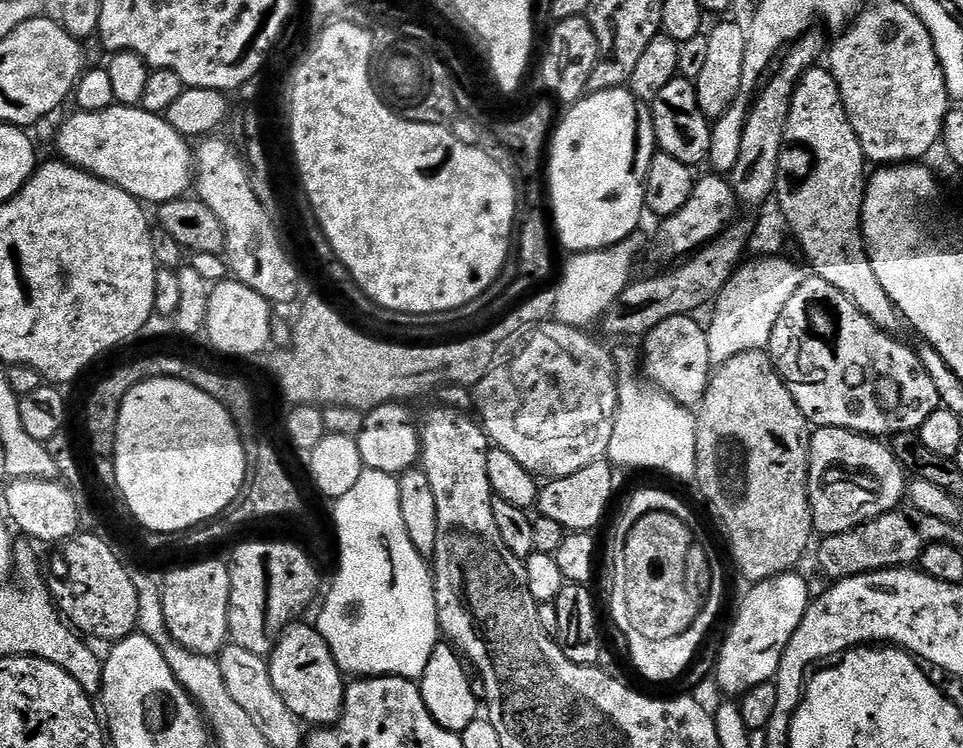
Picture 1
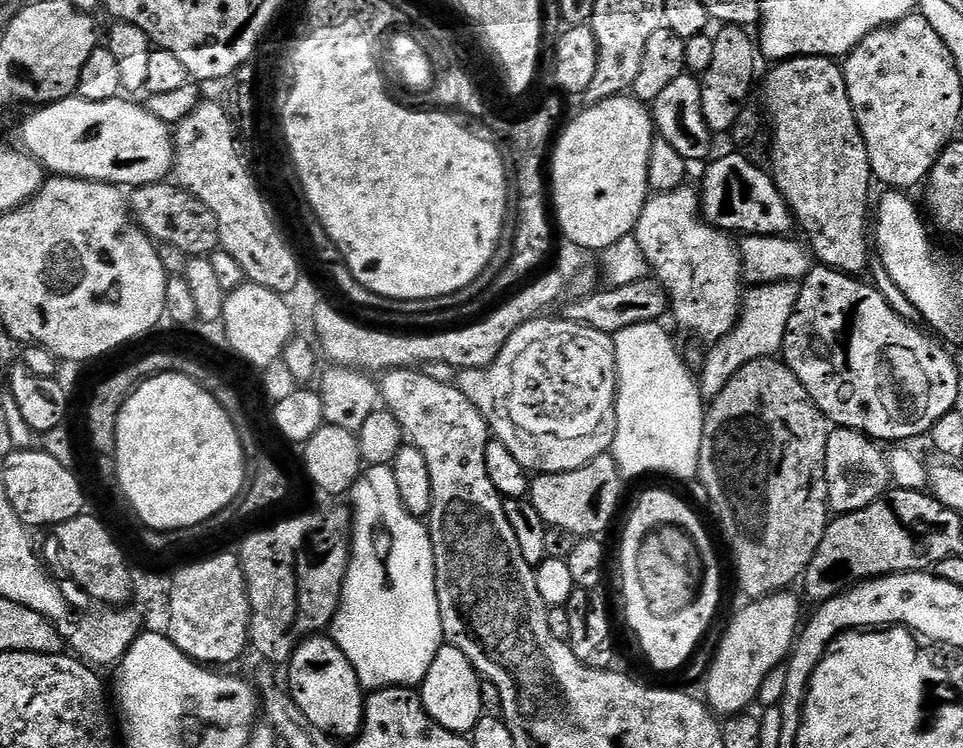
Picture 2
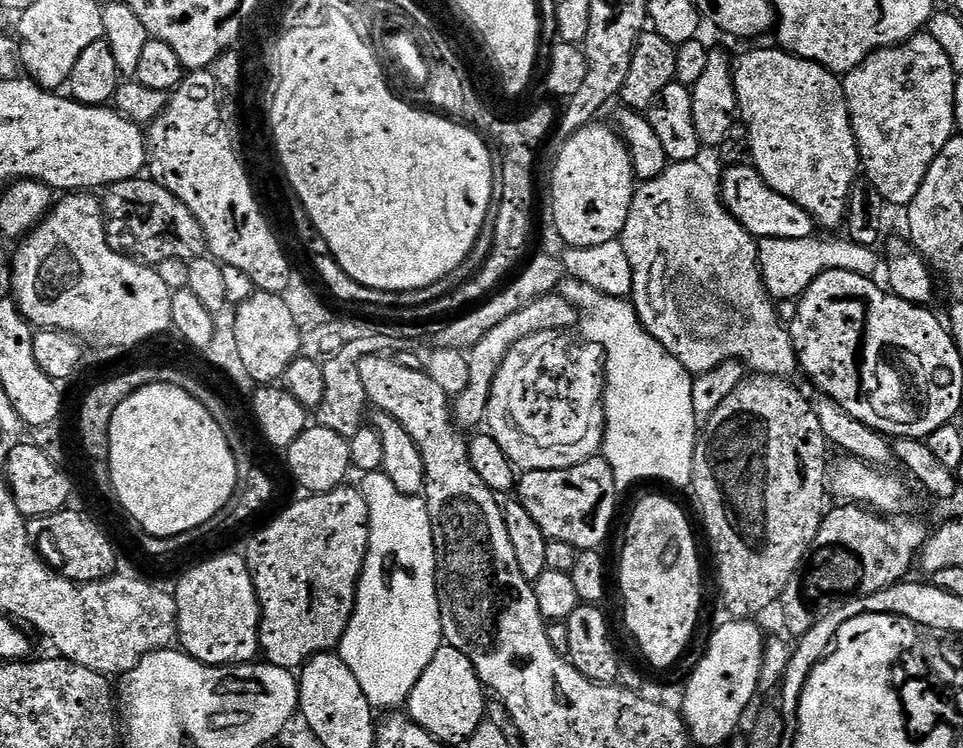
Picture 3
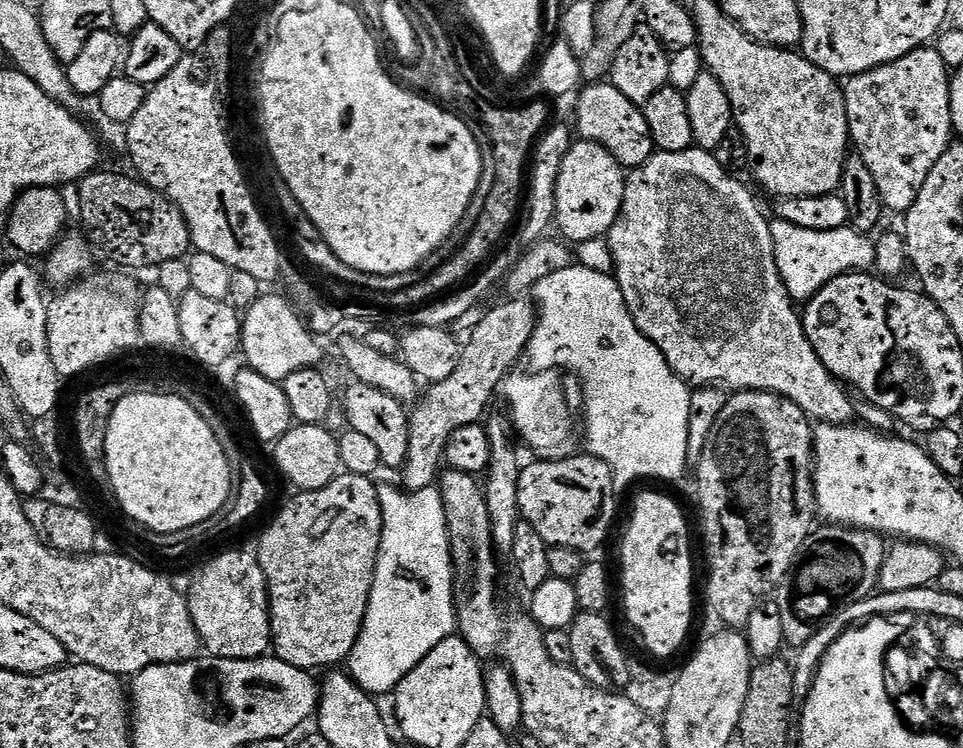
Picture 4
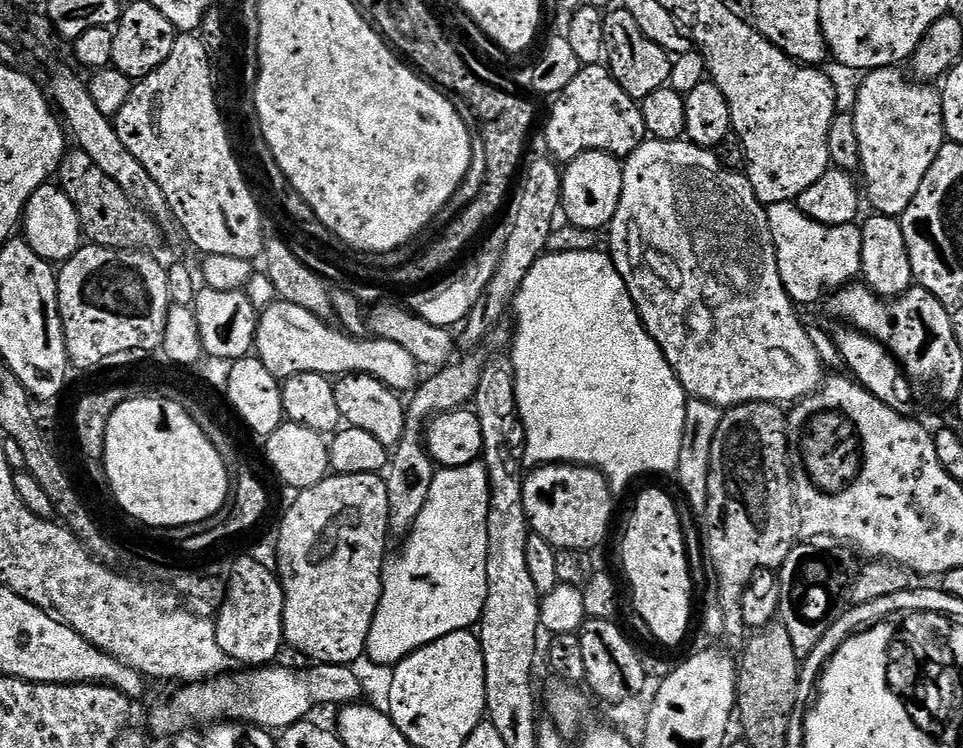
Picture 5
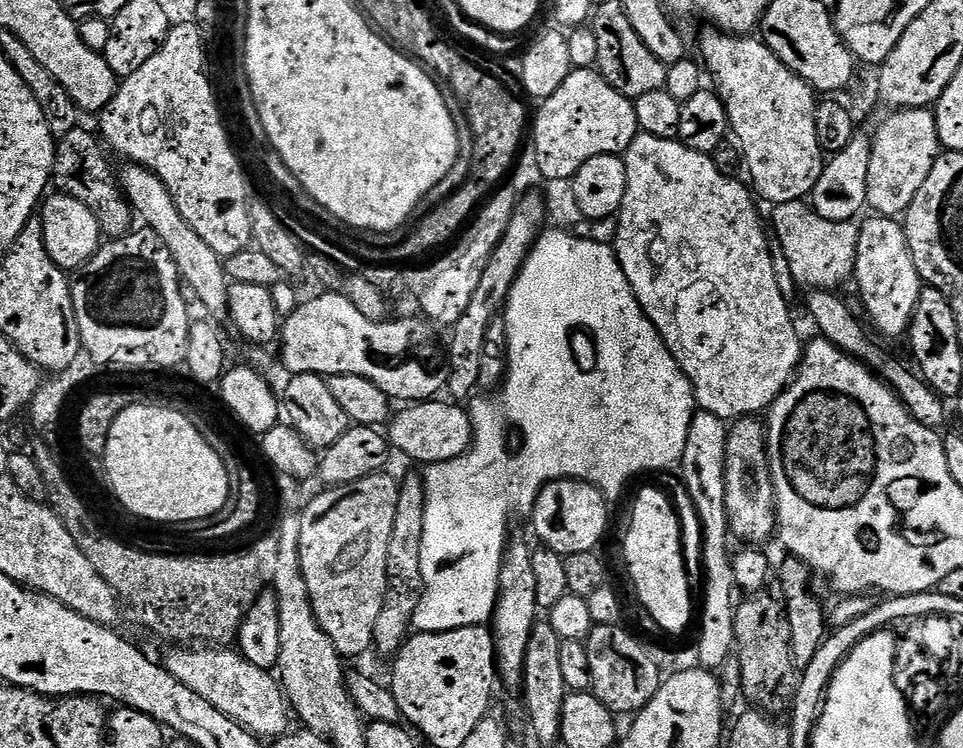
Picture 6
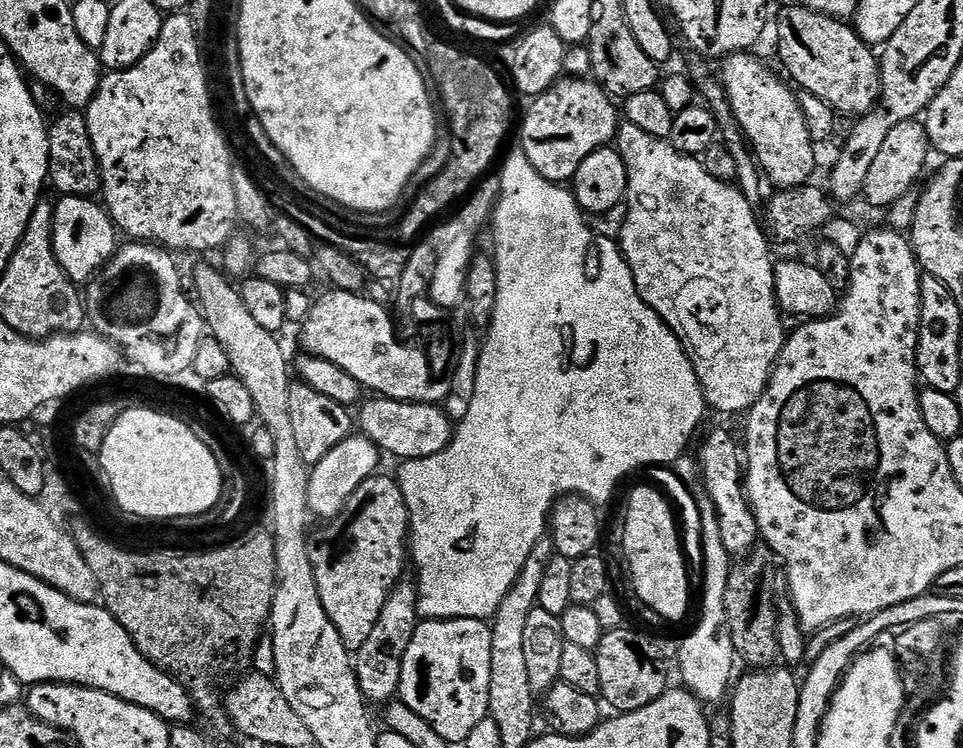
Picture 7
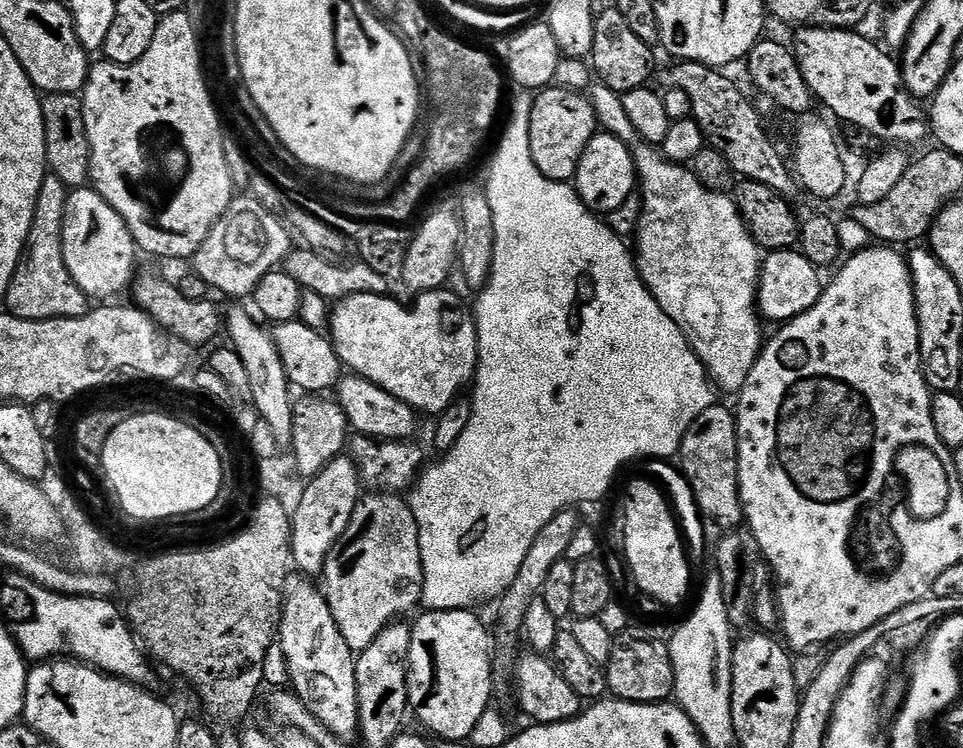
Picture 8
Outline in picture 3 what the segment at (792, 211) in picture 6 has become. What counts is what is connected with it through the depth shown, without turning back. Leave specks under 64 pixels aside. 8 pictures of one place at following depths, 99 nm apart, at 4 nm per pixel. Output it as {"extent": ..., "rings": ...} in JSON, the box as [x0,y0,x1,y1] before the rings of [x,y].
{"extent":[760,235,882,301],"rings":[[[819,235],[810,238],[770,238],[760,240],[760,273],[764,279],[764,285],[769,295],[777,301],[799,301],[804,295],[814,278],[830,270],[846,270],[857,272],[860,276],[869,278],[877,274],[876,267],[881,267],[882,260],[876,257],[876,248],[858,246],[853,240],[841,238],[841,240],[820,240]]]}

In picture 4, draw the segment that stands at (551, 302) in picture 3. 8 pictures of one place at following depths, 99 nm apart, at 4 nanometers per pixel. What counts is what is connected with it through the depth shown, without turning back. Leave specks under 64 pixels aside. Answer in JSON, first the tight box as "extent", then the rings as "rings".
{"extent":[398,299,538,491],"rings":[[[508,299],[512,300],[504,300],[501,304],[494,305],[473,326],[472,333],[468,336],[468,345],[465,348],[463,345],[459,353],[454,374],[431,385],[427,389],[429,392],[425,396],[423,393],[411,409],[408,418],[410,454],[406,454],[406,462],[398,472],[403,491],[426,490],[437,483],[446,460],[450,438],[455,432],[462,430],[462,426],[479,424],[489,415],[488,407],[491,406],[500,383],[502,388],[513,371],[511,368],[527,353],[528,344],[536,329],[538,309],[531,299]]]}

